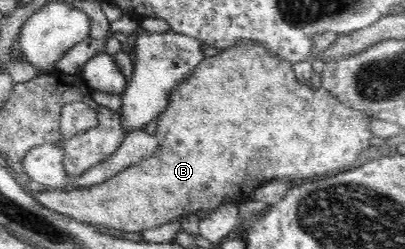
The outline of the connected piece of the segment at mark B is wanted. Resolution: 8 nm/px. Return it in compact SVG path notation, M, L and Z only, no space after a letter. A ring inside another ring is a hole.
M239 41L237 45L233 45L229 49L223 49L220 52L218 56L205 57L195 67L195 71L191 73L191 78L188 78L182 85L172 91L168 109L164 110L164 113L156 120L158 130L154 137L157 137L160 147L155 156L147 158L145 161L139 161L135 165L129 165L127 169L123 169L115 177L99 185L73 191L29 191L30 194L47 209L51 209L65 217L71 217L76 221L81 221L83 224L98 224L125 232L136 232L181 221L186 216L198 214L201 210L213 211L224 200L247 201L250 199L255 186L275 178L283 178L283 180L289 180L289 182L297 184L309 181L312 177L323 177L326 173L333 175L333 171L337 171L337 174L346 172L351 170L351 165L359 159L359 155L362 152L371 148L370 139L373 136L372 131L370 131L371 123L376 120L371 114L367 114L365 110L353 110L343 105L335 96L329 94L327 90L323 90L323 87L315 90L310 82L297 82L293 64L285 59L276 57L274 53L267 51L258 41Z

